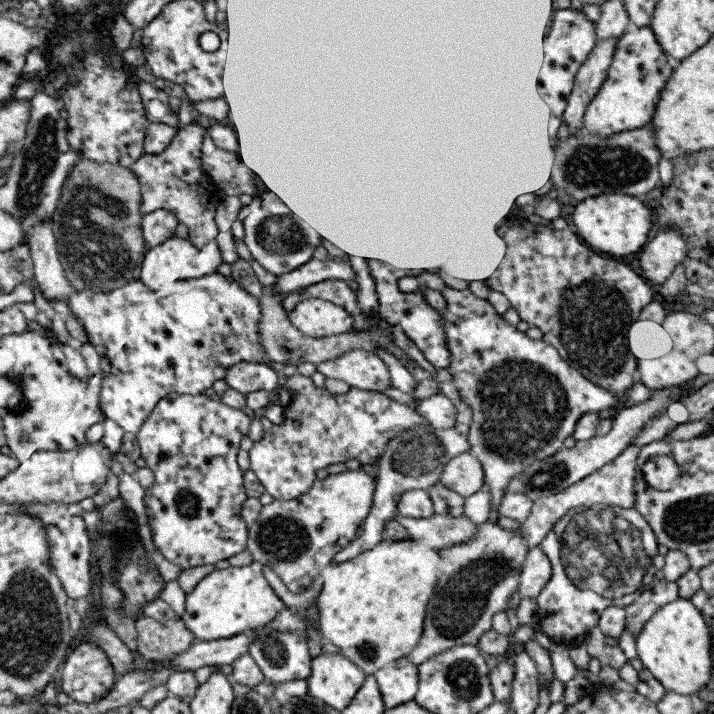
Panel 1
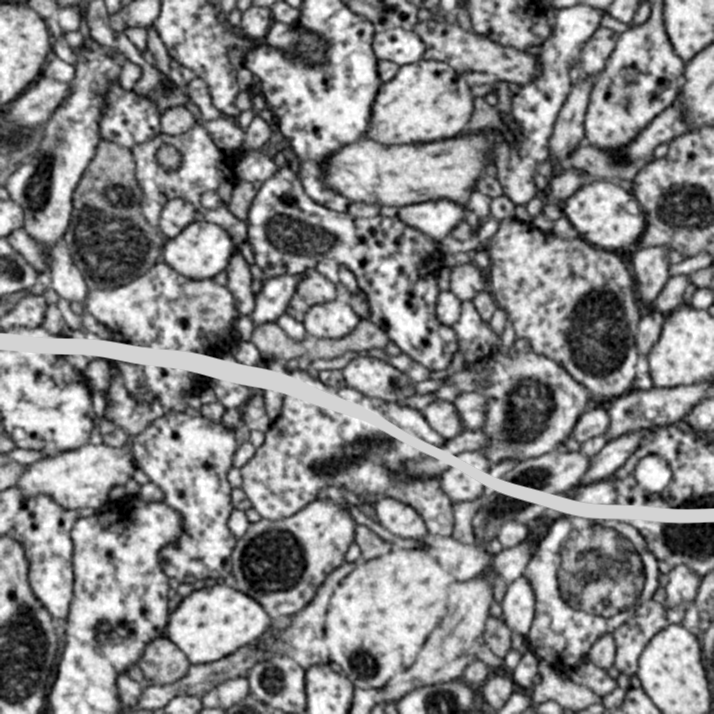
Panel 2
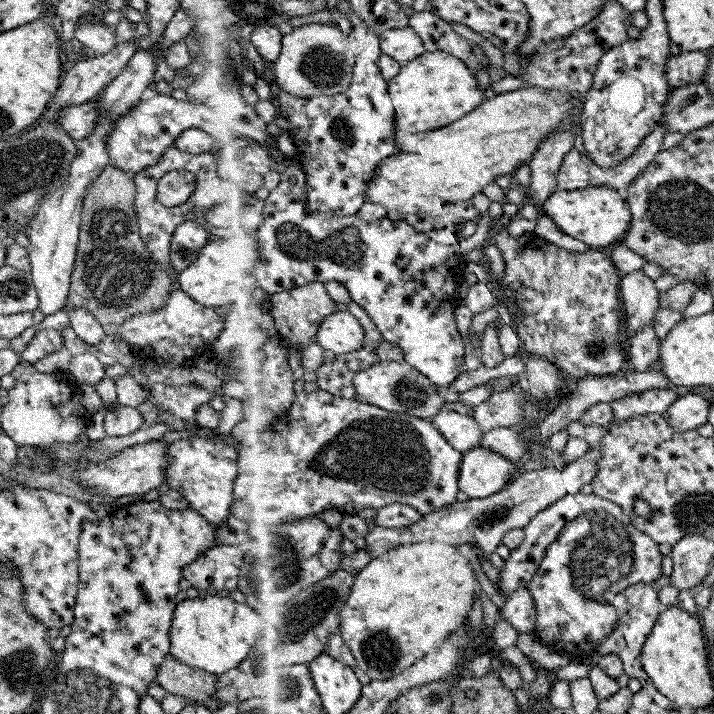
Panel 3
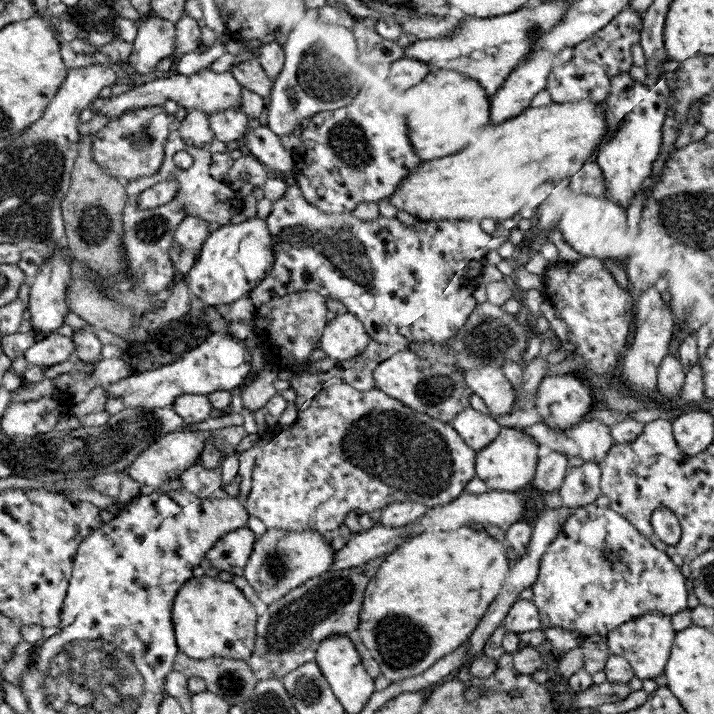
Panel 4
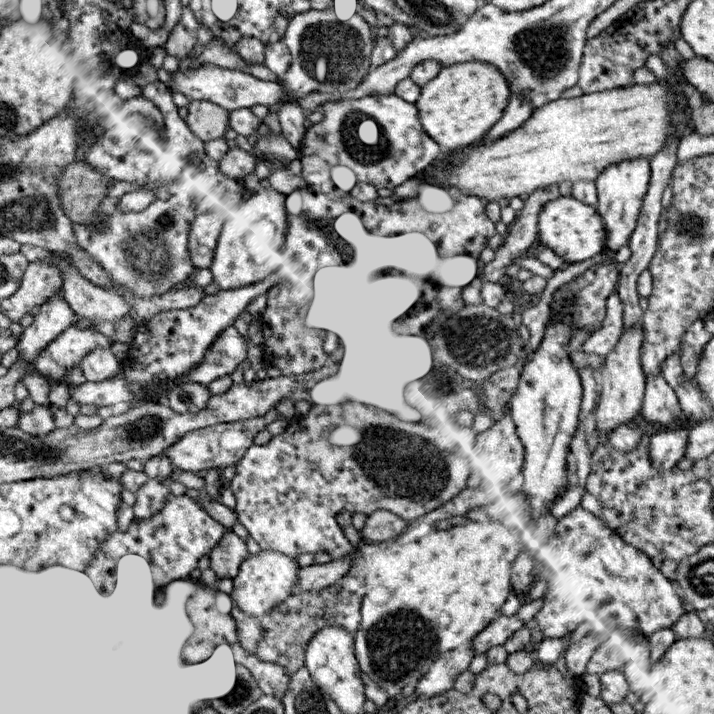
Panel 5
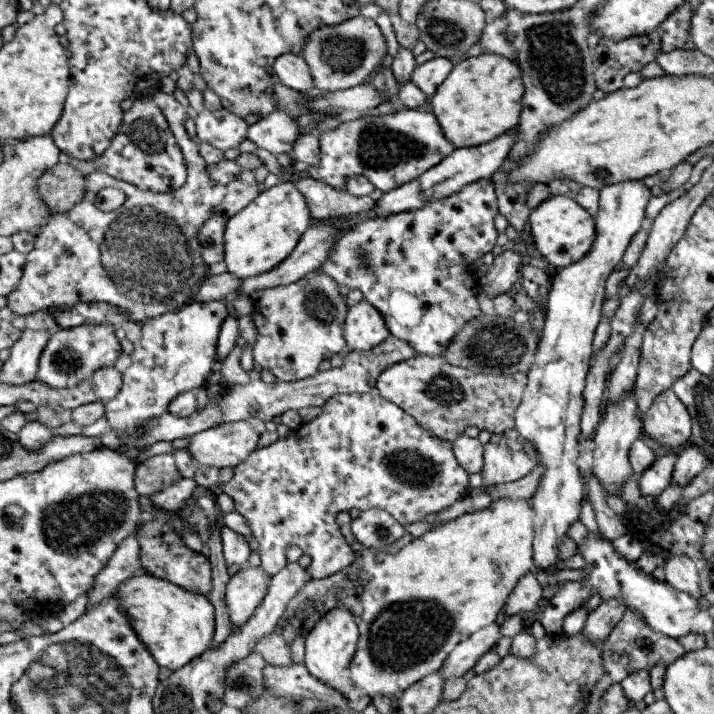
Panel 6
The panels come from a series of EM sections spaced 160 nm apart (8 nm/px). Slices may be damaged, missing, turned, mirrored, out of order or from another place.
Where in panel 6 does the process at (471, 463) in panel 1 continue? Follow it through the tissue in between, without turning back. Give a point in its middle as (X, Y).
(508, 456)

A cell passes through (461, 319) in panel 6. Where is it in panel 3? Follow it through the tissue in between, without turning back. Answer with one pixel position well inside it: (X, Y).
(406, 280)

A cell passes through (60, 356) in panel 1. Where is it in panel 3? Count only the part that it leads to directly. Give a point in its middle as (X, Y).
(43, 409)

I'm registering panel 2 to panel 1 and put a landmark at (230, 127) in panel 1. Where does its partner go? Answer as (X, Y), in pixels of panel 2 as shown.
(238, 117)

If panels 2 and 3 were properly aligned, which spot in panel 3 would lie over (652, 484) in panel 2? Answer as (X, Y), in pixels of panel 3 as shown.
(646, 474)

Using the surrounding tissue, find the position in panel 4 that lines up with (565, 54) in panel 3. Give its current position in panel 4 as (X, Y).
(557, 72)

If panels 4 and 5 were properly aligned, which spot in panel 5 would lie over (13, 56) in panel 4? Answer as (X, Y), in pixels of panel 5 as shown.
(19, 48)

